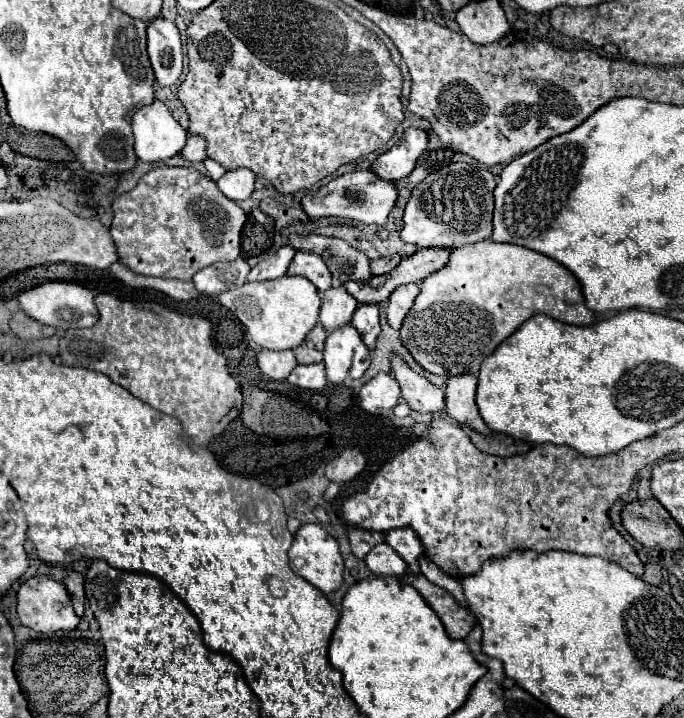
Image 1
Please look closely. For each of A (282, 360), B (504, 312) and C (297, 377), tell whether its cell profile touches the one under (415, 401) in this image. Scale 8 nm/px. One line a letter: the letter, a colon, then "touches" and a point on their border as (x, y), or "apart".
A: apart
B: touches (444, 401)
C: apart

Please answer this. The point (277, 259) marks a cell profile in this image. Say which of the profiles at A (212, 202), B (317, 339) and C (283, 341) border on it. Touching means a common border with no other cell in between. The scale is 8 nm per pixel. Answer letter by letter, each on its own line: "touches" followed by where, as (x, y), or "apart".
A: apart
B: apart
C: touches (266, 280)

